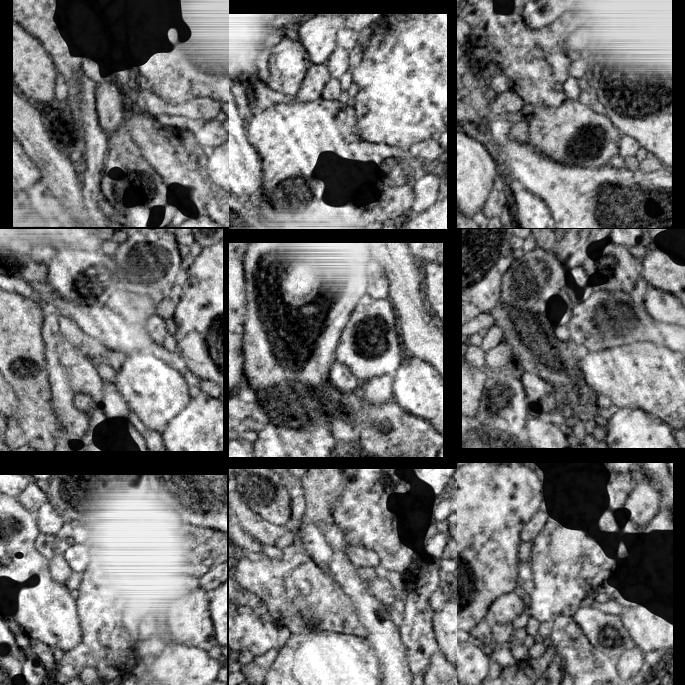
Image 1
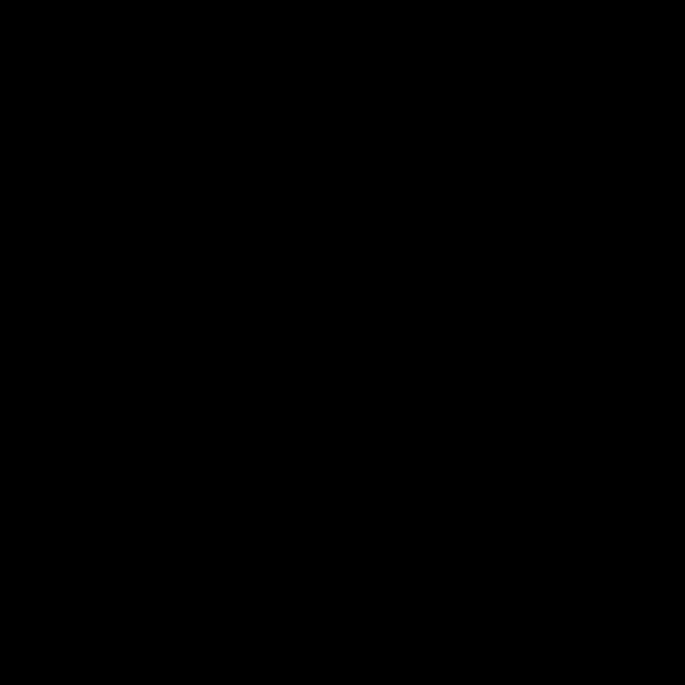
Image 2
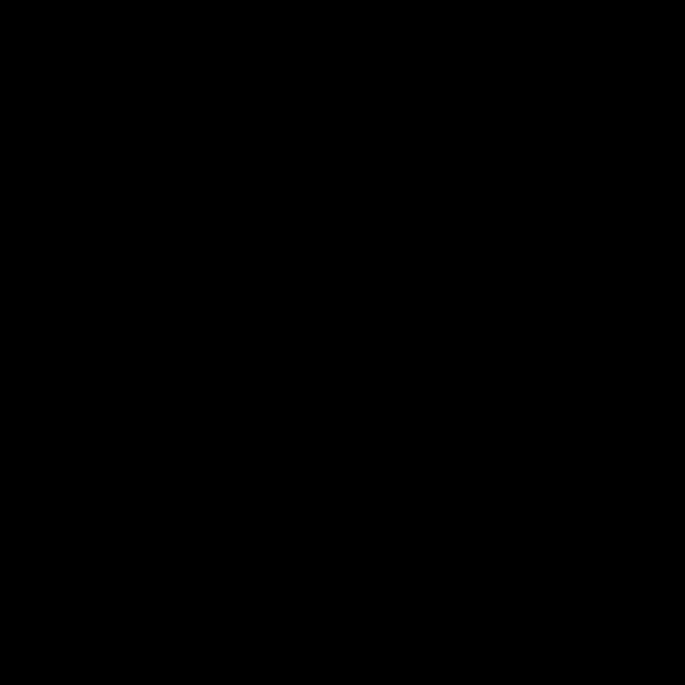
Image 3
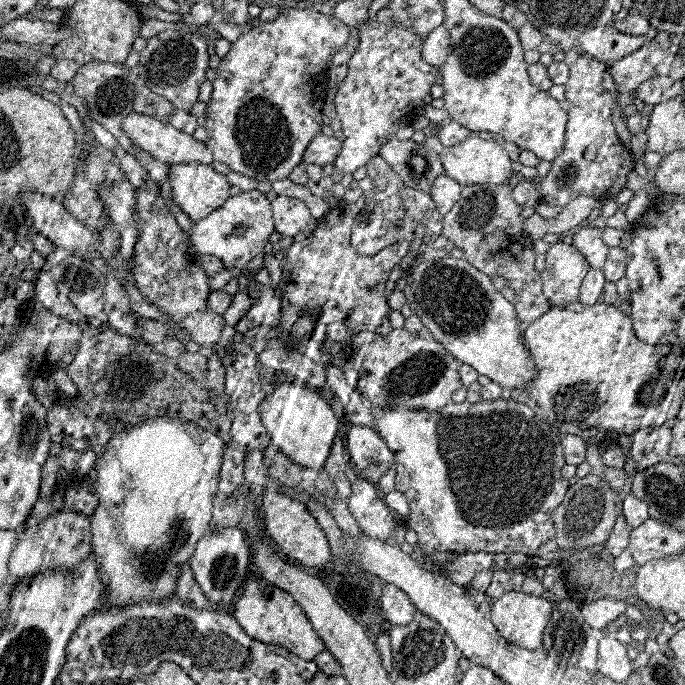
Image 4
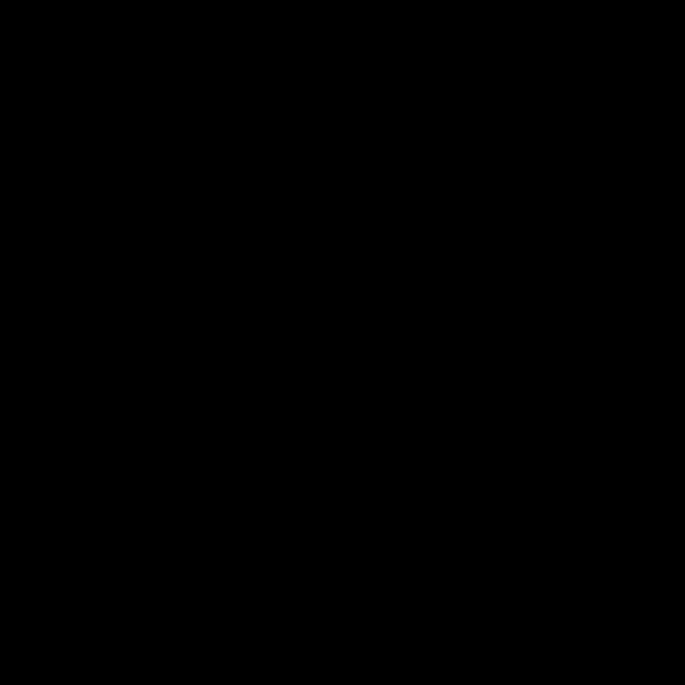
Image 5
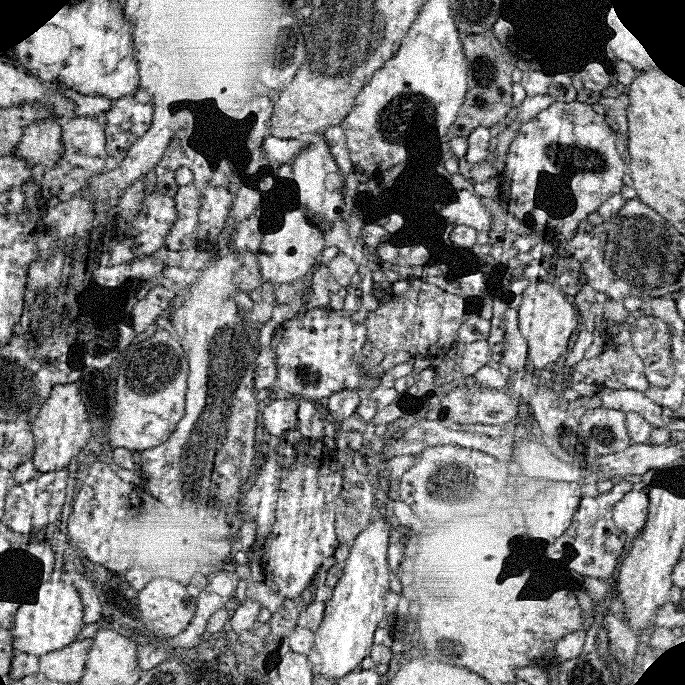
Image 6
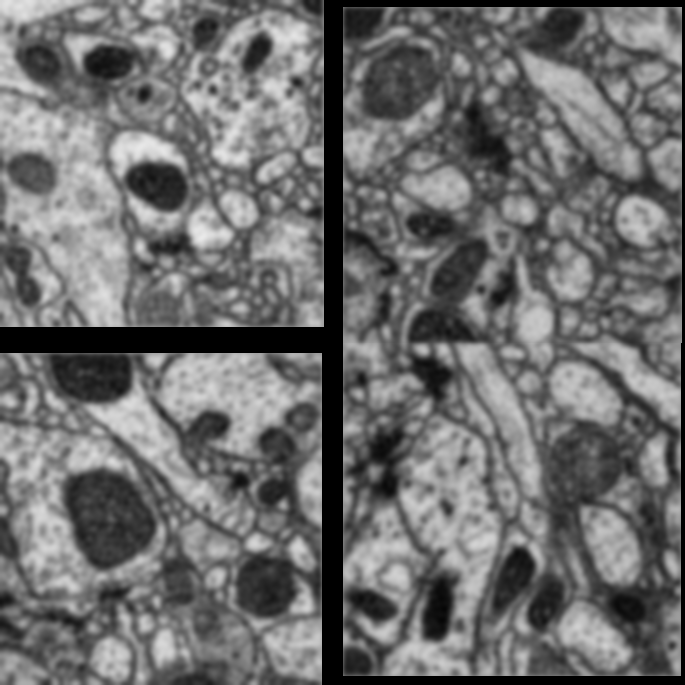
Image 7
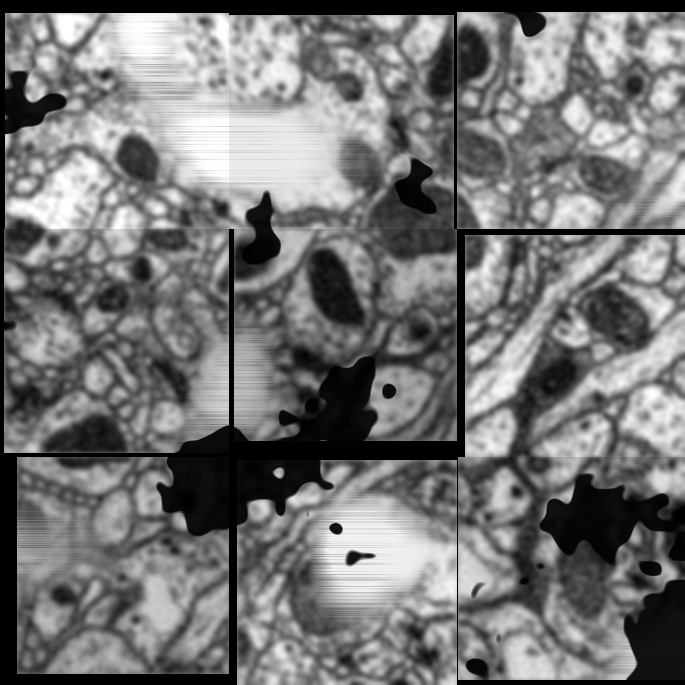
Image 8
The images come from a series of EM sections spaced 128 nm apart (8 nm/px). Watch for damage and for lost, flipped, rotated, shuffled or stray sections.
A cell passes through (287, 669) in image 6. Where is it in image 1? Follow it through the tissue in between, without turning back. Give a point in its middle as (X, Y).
(608, 320)

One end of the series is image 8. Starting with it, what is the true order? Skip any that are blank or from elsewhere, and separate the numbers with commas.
8, 4, 1, 7, 6

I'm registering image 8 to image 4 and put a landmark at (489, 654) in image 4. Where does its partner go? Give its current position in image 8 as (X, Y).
(615, 244)

